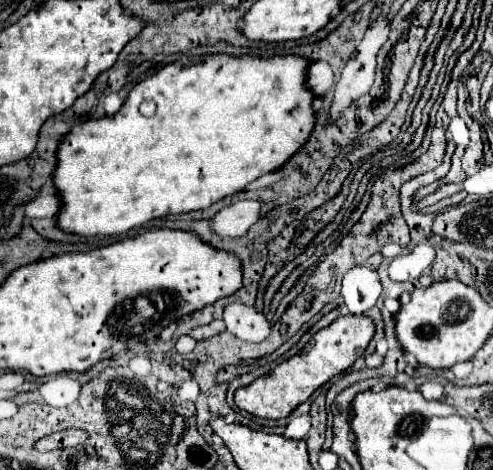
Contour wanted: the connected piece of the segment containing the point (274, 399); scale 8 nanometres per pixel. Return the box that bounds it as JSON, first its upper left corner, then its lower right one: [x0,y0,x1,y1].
[234,315,374,419]

